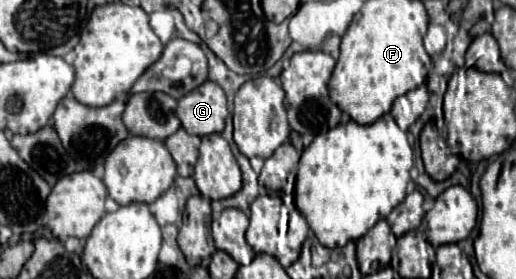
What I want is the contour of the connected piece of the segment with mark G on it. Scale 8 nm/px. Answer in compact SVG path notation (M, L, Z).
M206 80L196 90L188 92L178 100L176 116L182 128L194 136L208 136L224 130L224 120L228 116L228 104L224 90L216 82Z

